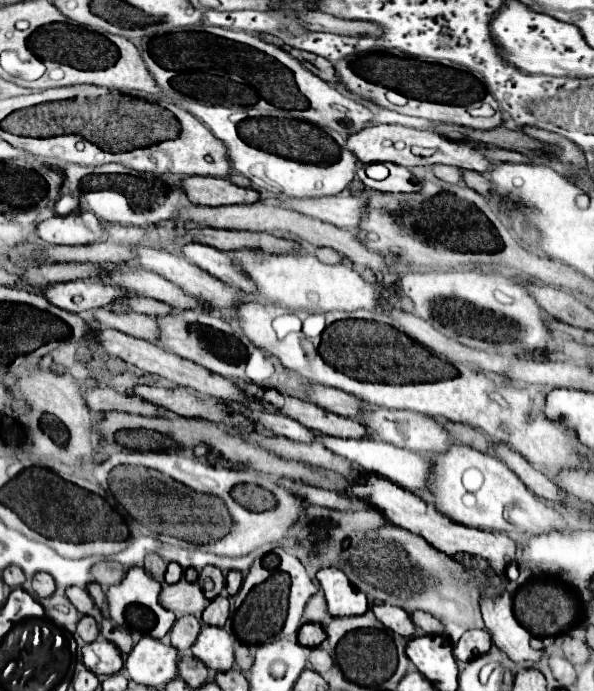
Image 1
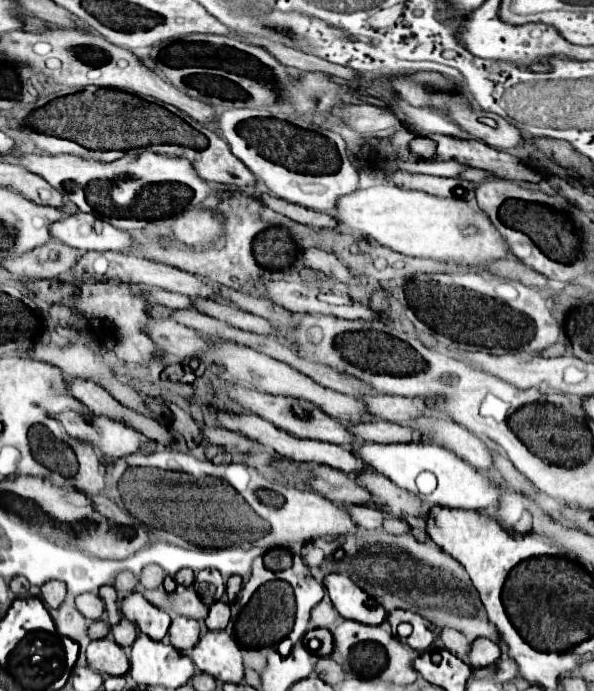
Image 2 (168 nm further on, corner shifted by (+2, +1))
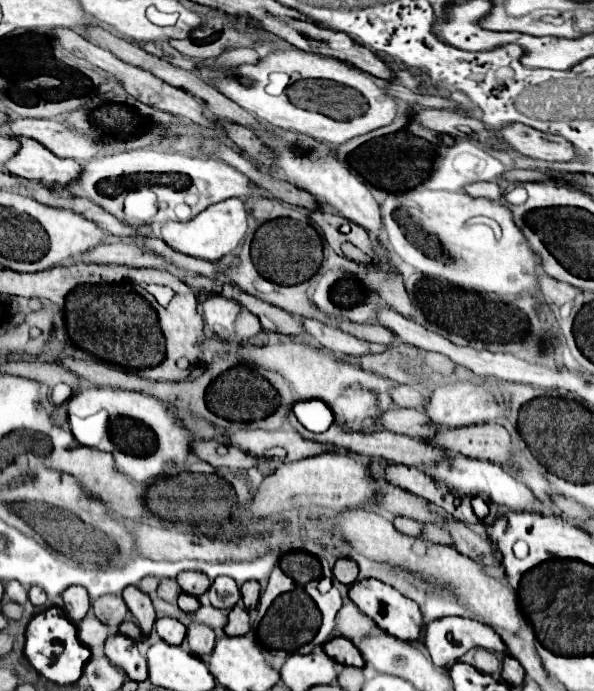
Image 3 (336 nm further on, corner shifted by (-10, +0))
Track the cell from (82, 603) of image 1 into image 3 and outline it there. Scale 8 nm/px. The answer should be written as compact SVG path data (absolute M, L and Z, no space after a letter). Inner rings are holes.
M104 595L104 597L96 599L92 605L92 611L102 623L106 623L110 627L118 627L128 615L128 607L126 607L124 599L118 595Z

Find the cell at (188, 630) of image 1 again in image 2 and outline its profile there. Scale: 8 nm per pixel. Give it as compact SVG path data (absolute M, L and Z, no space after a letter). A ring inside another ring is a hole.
M180 616L180 618L174 618L172 620L170 630L168 630L168 636L170 636L170 644L174 648L178 648L178 650L190 650L198 642L200 626L198 626L196 620Z

